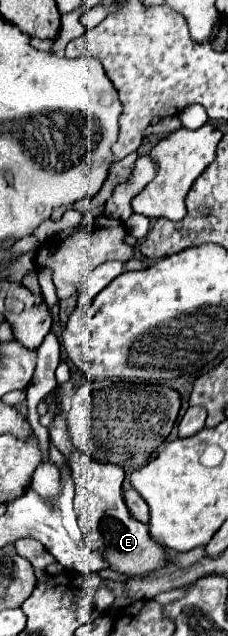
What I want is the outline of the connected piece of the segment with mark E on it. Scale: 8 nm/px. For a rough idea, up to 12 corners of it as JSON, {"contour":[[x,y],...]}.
{"contour":[[50,439],[68,457],[84,545],[108,569],[146,577],[168,549],[124,503],[122,467]]}

